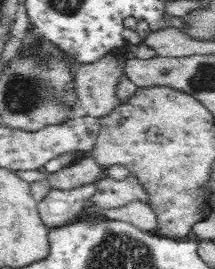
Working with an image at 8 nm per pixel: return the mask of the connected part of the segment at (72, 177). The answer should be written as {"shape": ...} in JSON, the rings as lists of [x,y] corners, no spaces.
{"shape":[[[83,158],[76,163],[50,173],[44,182],[30,184],[32,195],[37,202],[43,200],[51,190],[70,191],[97,182],[106,171],[94,158]]]}

